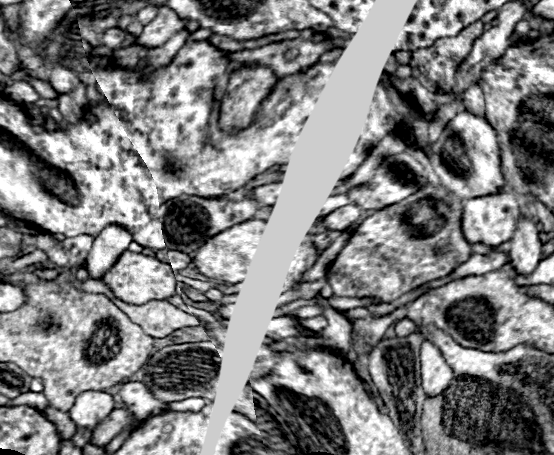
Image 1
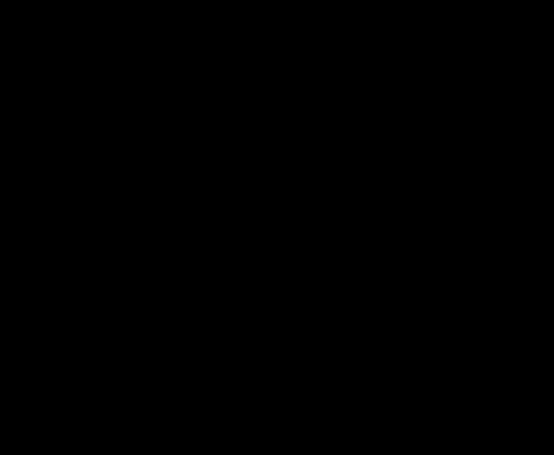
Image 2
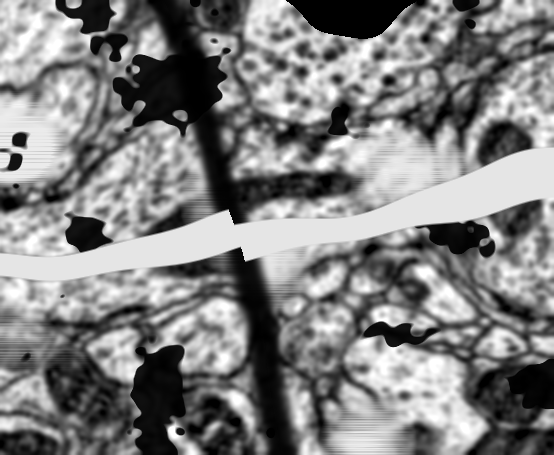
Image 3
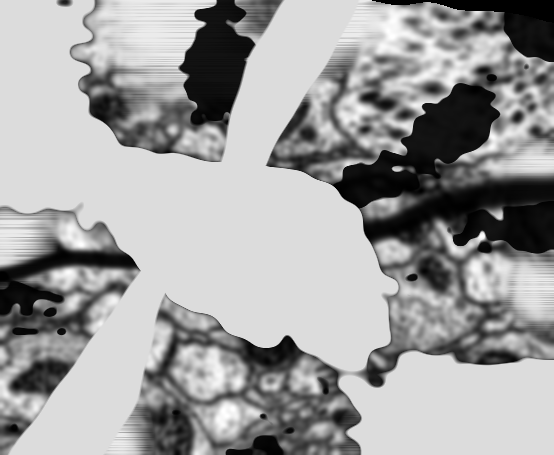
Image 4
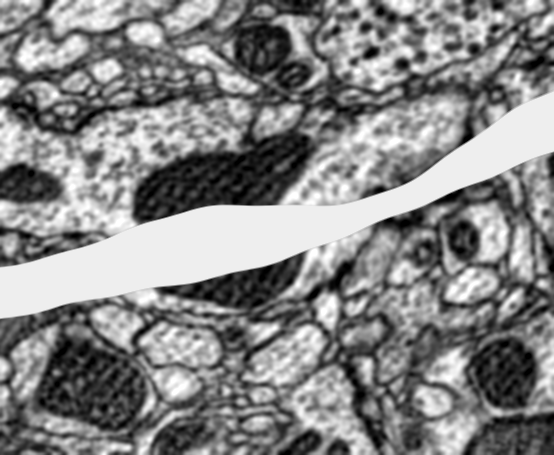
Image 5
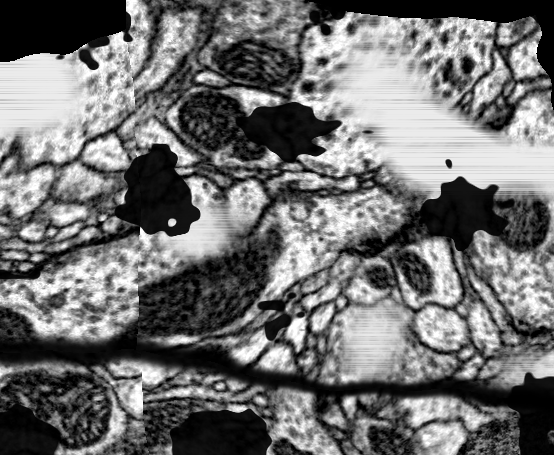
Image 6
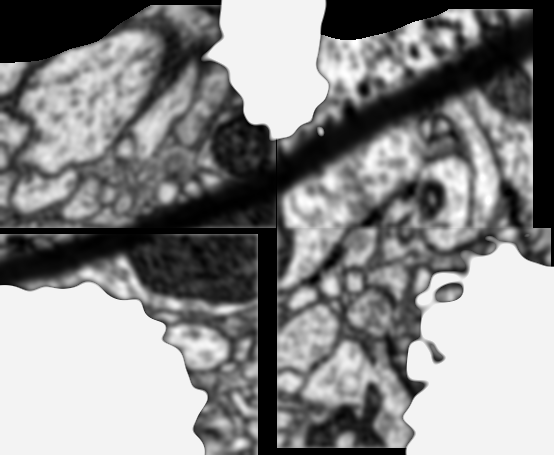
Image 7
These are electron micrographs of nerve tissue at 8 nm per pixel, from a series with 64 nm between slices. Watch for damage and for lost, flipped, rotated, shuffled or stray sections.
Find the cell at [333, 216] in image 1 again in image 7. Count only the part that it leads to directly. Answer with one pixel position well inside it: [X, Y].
[353, 283]

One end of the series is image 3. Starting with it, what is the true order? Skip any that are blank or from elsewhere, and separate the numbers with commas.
3, 7, 5, 6, 4, 1

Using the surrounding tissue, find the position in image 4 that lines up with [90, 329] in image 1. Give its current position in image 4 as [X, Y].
[153, 431]

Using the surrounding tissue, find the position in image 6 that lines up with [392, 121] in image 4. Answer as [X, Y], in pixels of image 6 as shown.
[334, 140]

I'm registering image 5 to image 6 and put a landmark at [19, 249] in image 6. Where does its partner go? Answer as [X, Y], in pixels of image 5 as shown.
[62, 104]

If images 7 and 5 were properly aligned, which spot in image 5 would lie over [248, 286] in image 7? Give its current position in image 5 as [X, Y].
[257, 289]

